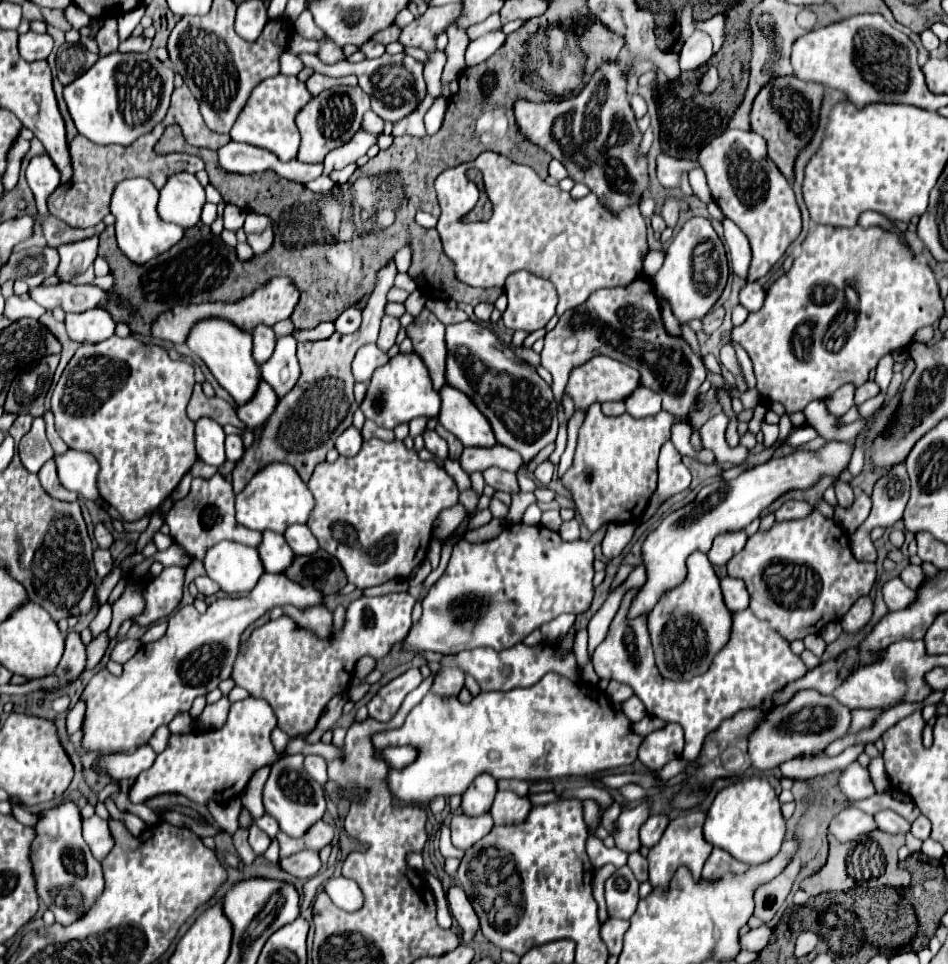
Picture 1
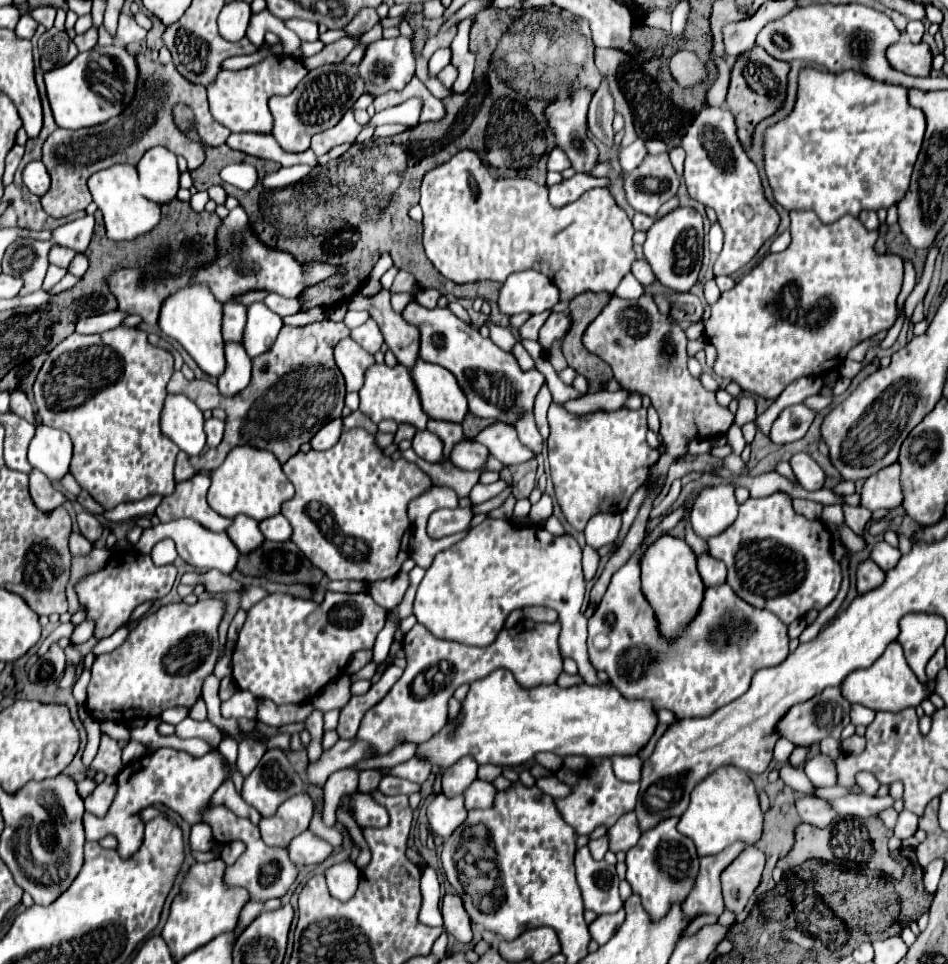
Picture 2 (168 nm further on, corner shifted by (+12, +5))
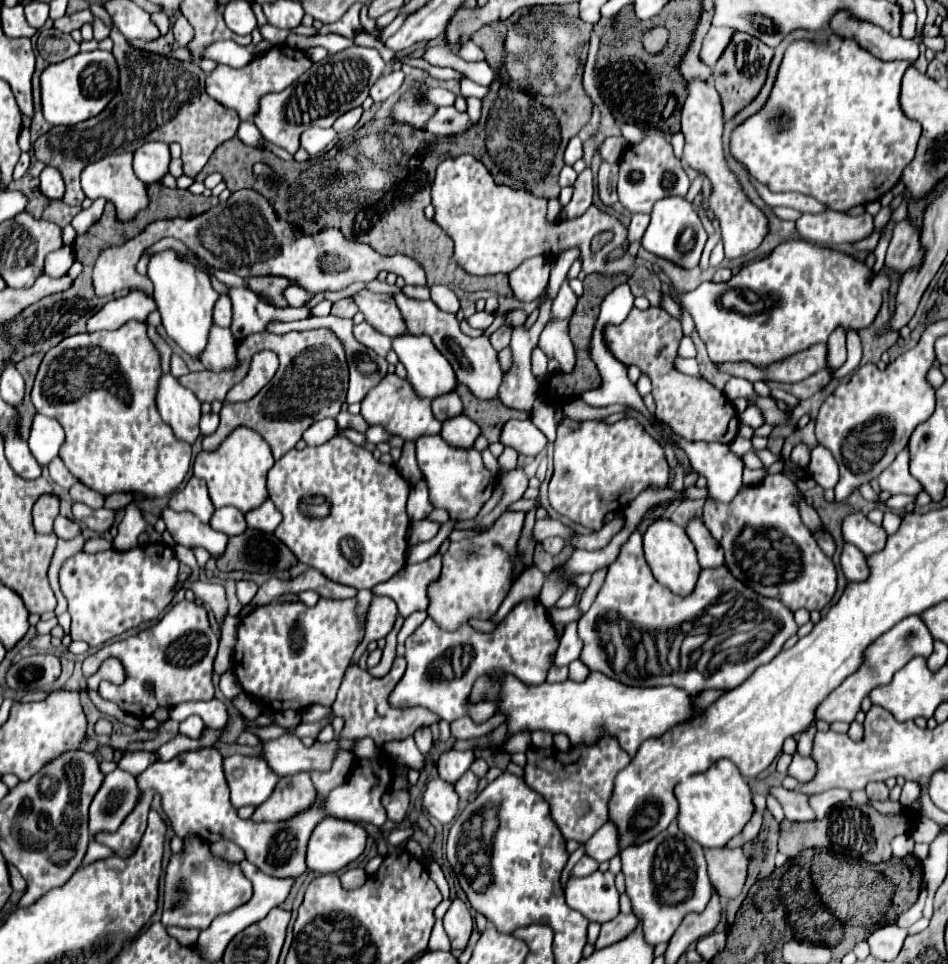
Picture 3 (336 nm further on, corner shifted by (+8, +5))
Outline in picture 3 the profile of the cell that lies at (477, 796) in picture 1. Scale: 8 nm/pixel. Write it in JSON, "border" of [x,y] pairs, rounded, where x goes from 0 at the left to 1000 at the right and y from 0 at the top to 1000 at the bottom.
{"border":[[[470,778],[464,782],[464,786],[460,790],[460,799],[466,809],[479,813],[492,799],[496,799],[498,790],[500,790],[500,780]]]}

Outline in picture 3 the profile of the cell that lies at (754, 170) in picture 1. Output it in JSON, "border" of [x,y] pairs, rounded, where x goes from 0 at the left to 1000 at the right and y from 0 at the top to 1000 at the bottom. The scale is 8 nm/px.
{"border":[[[738,81],[724,83],[724,106],[719,110],[719,137],[724,143],[722,149],[722,162],[719,166],[734,178],[743,178],[745,185],[751,189],[751,203],[749,203],[749,216],[753,224],[759,228],[762,249],[766,268],[778,268],[785,266],[802,255],[810,241],[808,224],[785,203],[776,183],[768,176],[766,162],[762,158],[762,106],[755,95],[755,91],[749,85],[743,85]]]}

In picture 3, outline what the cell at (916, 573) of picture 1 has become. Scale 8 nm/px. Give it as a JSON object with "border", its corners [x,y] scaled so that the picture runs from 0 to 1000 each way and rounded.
{"border":[[[895,533],[888,541],[888,556],[892,562],[899,562],[907,573],[922,575],[928,573],[935,564],[935,552],[930,546],[920,544],[911,533]]]}

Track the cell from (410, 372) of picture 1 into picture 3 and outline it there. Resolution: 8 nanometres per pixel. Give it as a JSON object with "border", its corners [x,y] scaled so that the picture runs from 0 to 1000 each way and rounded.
{"border":[[[407,388],[407,392],[388,407],[388,411],[382,415],[380,429],[390,442],[401,440],[407,448],[411,448],[414,452],[422,452],[424,456],[437,459],[445,450],[464,450],[464,438],[458,434],[454,425],[454,415],[441,413],[432,396],[420,392],[418,388]]]}

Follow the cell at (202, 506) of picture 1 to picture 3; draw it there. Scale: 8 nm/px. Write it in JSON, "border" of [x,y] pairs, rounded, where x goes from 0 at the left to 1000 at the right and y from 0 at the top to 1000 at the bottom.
{"border":[[[203,494],[192,506],[188,506],[179,515],[177,525],[181,529],[188,529],[188,531],[198,529],[198,531],[207,533],[213,541],[219,541],[224,531],[226,531],[226,525],[222,521],[222,515],[219,515],[219,508],[217,508],[217,500],[213,500],[207,494]]]}

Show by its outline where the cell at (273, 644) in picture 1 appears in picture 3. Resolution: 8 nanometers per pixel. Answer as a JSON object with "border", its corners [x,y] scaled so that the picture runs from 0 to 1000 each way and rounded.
{"border":[[[338,620],[338,624],[331,631],[325,631],[319,624],[306,627],[285,624],[257,639],[251,649],[251,666],[247,674],[247,699],[255,716],[270,724],[274,730],[287,734],[289,739],[302,737],[316,739],[333,728],[340,732],[350,732],[363,695],[369,689],[376,670],[384,662],[384,654],[378,651],[373,639],[373,629],[376,629],[373,622],[348,622],[348,620]]]}

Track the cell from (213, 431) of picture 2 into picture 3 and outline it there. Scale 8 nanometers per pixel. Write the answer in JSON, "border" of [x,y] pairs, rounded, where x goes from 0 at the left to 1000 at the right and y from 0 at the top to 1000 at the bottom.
{"border":[[[219,427],[219,429],[213,429],[213,436],[211,436],[211,446],[213,450],[224,450],[226,446],[230,444],[230,429],[228,427]]]}

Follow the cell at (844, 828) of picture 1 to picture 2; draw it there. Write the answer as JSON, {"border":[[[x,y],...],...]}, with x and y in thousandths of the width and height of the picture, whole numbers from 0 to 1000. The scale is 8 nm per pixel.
{"border":[[[844,828],[840,832],[840,838],[842,838],[846,853],[852,853],[861,859],[876,857],[876,853],[880,853],[880,849],[884,846],[880,844],[876,830],[869,830],[869,828]]]}

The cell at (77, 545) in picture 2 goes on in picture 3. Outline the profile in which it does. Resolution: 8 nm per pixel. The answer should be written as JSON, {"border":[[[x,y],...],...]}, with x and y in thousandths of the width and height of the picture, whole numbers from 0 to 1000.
{"border":[[[61,535],[61,539],[57,539],[57,552],[61,558],[74,560],[84,552],[84,546],[78,539],[72,539],[68,535]]]}

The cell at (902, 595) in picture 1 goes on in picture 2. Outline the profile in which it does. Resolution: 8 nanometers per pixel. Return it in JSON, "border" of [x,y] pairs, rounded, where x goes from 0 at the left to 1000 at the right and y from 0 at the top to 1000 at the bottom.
{"border":[[[914,581],[905,589],[905,604],[903,610],[907,616],[914,616],[914,612],[922,612],[922,608],[930,608],[935,595],[928,591],[928,587],[920,581]]]}

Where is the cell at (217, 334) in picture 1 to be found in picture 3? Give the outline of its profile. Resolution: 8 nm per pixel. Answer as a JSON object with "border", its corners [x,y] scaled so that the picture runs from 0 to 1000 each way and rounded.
{"border":[[[184,259],[167,261],[156,272],[156,288],[162,297],[162,311],[167,315],[167,324],[171,328],[171,336],[177,349],[200,369],[209,369],[217,355],[219,342],[224,338],[224,320],[230,311],[230,303],[224,299],[222,286],[211,278],[203,276],[188,268]]]}

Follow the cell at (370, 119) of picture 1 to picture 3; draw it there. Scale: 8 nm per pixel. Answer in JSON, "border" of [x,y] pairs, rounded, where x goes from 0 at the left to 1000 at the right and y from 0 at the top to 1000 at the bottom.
{"border":[[[378,110],[378,112],[371,112],[371,114],[367,114],[365,118],[361,118],[354,127],[352,127],[352,135],[354,137],[369,137],[376,129],[378,129],[378,124],[380,124],[380,120],[382,120],[382,112]]]}

